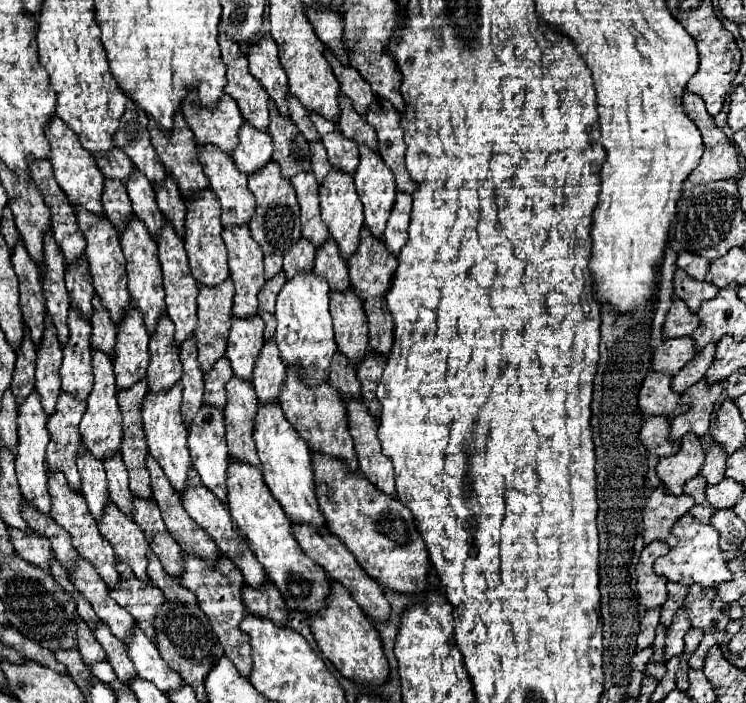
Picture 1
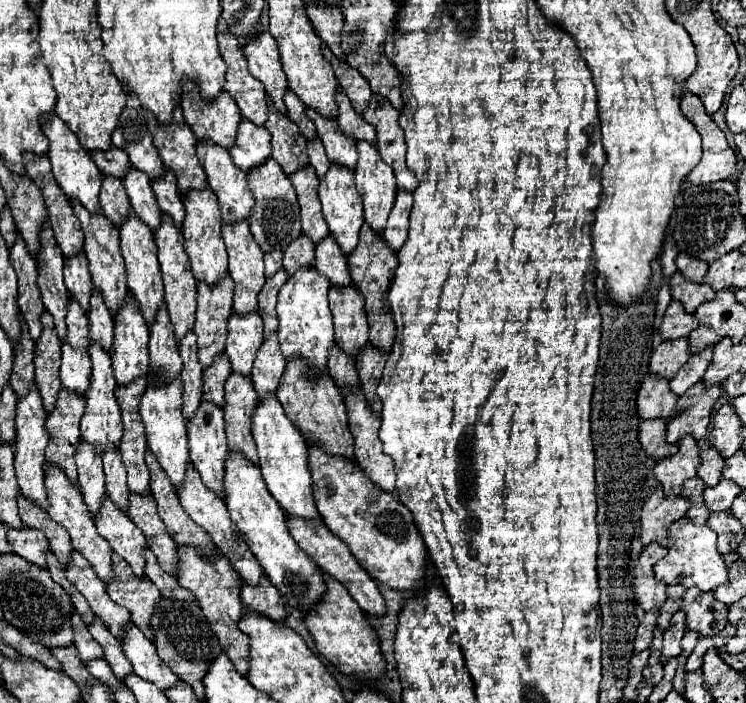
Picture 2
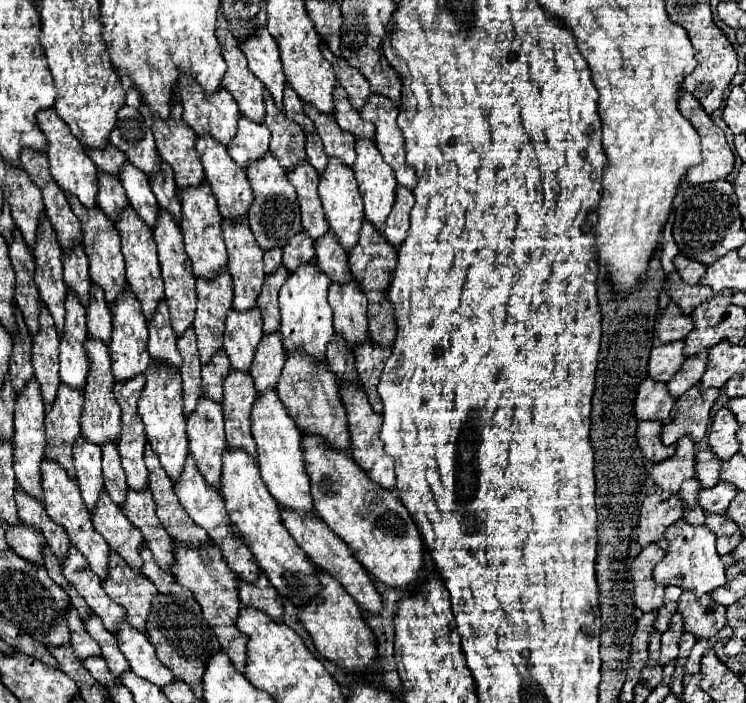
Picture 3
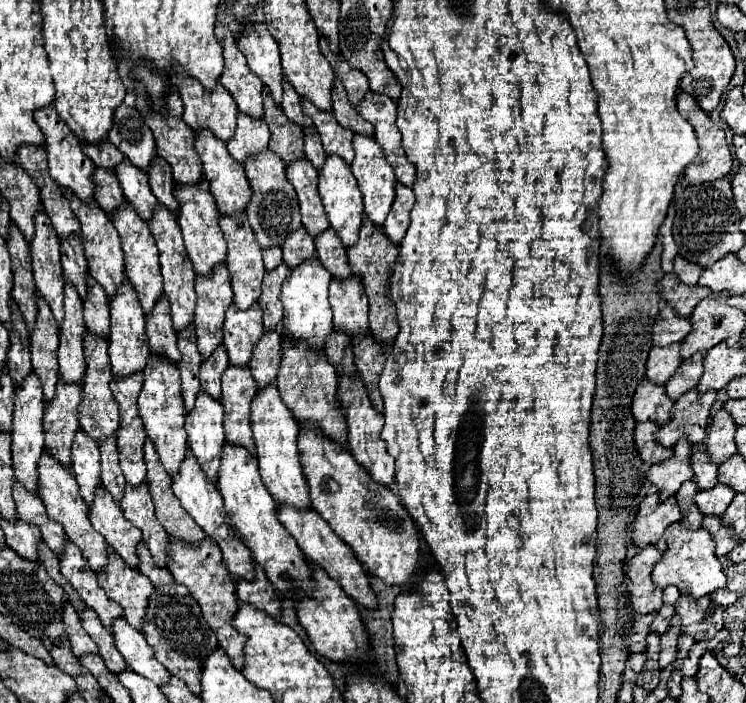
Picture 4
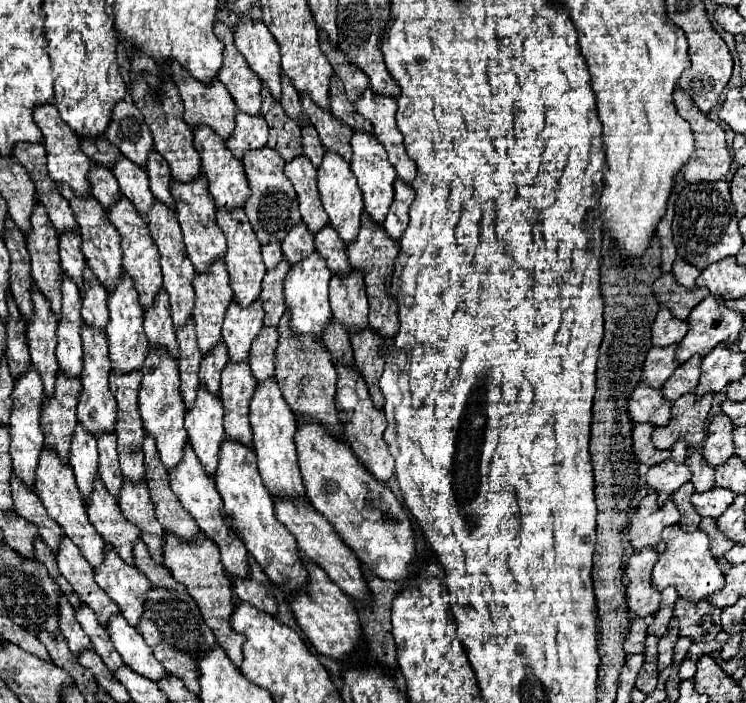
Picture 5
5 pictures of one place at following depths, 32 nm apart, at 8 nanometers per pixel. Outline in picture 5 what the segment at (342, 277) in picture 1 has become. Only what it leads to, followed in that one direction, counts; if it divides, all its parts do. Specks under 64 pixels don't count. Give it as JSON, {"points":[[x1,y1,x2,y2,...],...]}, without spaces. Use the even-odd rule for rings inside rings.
{"points":[[332,226,322,228,316,236,316,252,326,260,326,266,330,268,330,272,334,274,350,274,350,262,346,258,346,244,340,240,338,232]]}

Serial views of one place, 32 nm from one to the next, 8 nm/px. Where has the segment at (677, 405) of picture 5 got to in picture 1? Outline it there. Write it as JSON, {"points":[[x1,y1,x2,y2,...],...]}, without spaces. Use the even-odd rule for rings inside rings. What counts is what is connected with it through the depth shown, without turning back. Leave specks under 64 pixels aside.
{"points":[[706,378,690,386,680,402,688,404,688,412,672,418,672,440,680,440,686,432,694,432,696,436,704,436,710,430,710,418,714,412,714,404,724,392,724,384,708,384]]}

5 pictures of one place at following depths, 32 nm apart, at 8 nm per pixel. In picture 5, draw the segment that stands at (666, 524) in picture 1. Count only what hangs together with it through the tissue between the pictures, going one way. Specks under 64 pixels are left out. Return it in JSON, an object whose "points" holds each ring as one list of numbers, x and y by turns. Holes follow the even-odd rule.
{"points":[[648,494,636,514,630,520,628,540,634,550,646,548,646,546,658,546,660,534,666,526,672,526,680,520,680,512,674,504,674,500,666,500,664,504,658,504,658,494]]}

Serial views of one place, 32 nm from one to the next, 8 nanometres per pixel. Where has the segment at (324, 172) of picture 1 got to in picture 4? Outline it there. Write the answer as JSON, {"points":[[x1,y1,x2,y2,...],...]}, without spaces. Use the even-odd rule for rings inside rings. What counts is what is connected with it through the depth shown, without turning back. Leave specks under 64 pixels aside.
{"points":[[314,128,304,130,304,152,306,152,306,158,312,162,312,166,316,170,322,170,322,166,326,162,326,152,324,152,320,136,318,136,318,132]]}

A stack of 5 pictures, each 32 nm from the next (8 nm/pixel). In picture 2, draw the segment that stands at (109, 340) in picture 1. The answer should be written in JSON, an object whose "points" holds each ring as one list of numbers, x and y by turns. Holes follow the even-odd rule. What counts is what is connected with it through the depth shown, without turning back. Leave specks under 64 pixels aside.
{"points":[[94,288,92,298,90,298,90,340,100,344,106,352,112,350,112,342,114,342,114,320,110,316,110,310,106,310,100,292]]}

